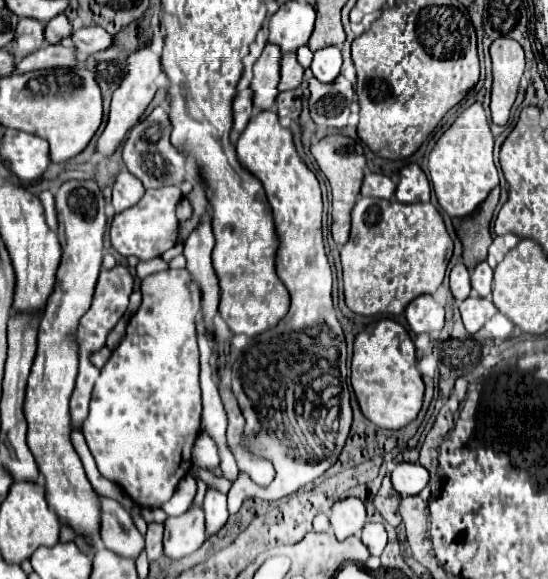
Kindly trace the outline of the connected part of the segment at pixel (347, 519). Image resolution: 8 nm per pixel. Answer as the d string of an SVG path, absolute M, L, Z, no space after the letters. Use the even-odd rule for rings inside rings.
M348 497L342 501L340 511L332 513L332 527L334 535L342 541L350 535L358 535L366 523L366 509L358 497Z

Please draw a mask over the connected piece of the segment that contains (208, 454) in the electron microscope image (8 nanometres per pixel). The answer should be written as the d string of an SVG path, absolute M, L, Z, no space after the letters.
M200 433L196 443L194 443L192 463L200 465L200 467L204 467L208 471L218 467L218 449L216 449L216 443L206 433Z

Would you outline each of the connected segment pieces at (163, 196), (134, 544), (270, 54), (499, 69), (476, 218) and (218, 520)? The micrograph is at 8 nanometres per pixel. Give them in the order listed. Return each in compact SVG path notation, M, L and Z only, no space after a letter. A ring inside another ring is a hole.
M160 187L160 189L148 189L138 205L114 215L112 219L112 247L128 257L134 255L140 261L152 261L162 257L168 249L172 249L178 241L178 221L174 215L174 207L182 199L182 193L178 187Z
M104 497L100 501L102 501L100 539L104 547L126 559L138 559L138 555L144 551L144 537L136 529L134 521L124 511L120 513L116 501Z
M266 43L262 55L254 63L254 79L252 79L252 93L254 93L254 105L260 109L274 107L274 99L278 95L278 59L280 51L272 43Z
M498 37L490 45L490 57L494 75L490 103L492 121L496 125L506 125L518 93L518 83L524 73L524 49L510 37Z
M500 187L492 189L486 201L474 213L452 219L454 229L464 245L464 265L468 267L468 271L472 271L488 255L488 247L492 243L490 221L498 205L498 199L500 199Z
M208 489L206 499L204 499L204 515L206 515L206 535L216 535L228 519L228 511L226 511L226 495Z

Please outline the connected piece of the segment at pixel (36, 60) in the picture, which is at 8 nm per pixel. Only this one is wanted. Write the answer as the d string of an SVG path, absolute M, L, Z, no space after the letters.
M56 43L56 45L44 45L40 51L26 57L24 61L20 61L18 71L26 73L26 71L38 71L38 69L76 67L76 65L78 65L78 57L76 57L74 47Z

